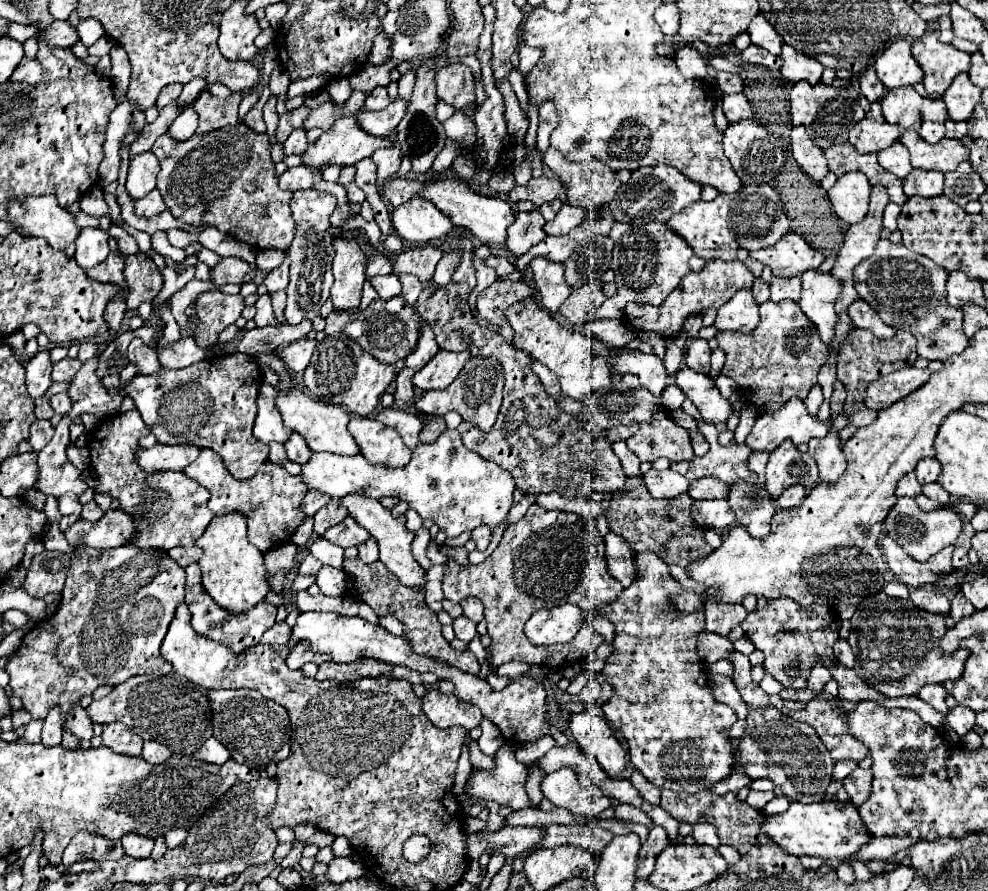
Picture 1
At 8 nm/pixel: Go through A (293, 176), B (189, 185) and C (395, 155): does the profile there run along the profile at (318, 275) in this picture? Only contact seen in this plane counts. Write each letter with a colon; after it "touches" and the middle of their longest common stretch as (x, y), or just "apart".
A: touches (302, 189)
B: touches (294, 221)
C: apart

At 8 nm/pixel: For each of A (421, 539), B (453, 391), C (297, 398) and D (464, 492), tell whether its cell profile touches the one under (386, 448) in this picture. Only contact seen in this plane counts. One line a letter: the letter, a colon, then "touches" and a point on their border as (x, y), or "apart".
A: apart
B: apart
C: touches (352, 435)
D: touches (383, 464)

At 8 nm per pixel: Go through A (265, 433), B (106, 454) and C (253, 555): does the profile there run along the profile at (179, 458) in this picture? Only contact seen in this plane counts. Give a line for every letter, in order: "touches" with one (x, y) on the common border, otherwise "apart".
A: apart
B: touches (152, 473)
C: apart

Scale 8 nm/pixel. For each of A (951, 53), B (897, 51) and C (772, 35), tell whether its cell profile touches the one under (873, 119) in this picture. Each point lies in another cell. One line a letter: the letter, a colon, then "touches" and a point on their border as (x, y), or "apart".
A: apart
B: apart
C: apart

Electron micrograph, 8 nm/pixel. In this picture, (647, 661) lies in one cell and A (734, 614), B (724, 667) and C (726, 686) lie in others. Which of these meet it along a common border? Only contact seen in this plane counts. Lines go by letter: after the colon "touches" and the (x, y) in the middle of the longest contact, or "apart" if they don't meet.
A: touches (704, 619)
B: touches (707, 671)
C: touches (725, 704)

